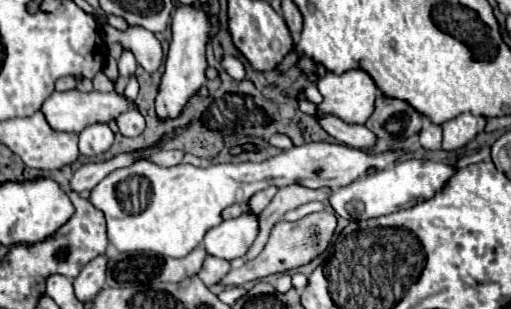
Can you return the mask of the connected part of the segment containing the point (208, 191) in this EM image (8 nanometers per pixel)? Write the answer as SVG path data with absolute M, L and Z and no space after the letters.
M311 141L301 147L293 147L287 151L281 151L279 155L271 157L265 163L229 163L229 165L209 165L209 167L193 167L193 165L175 165L175 167L159 167L153 161L137 161L131 167L117 169L111 175L107 175L97 187L91 189L89 201L93 207L97 207L107 221L107 235L111 245L117 251L153 251L169 257L185 257L191 249L195 249L205 233L221 223L221 211L233 203L247 203L257 191L275 185L303 185L309 189L339 189L349 185L355 179L361 179L369 175L369 171L379 171L389 165L393 165L401 155L409 151L405 149L385 149L377 153L367 153L363 149L355 149L349 145L339 143L325 143L325 141Z

